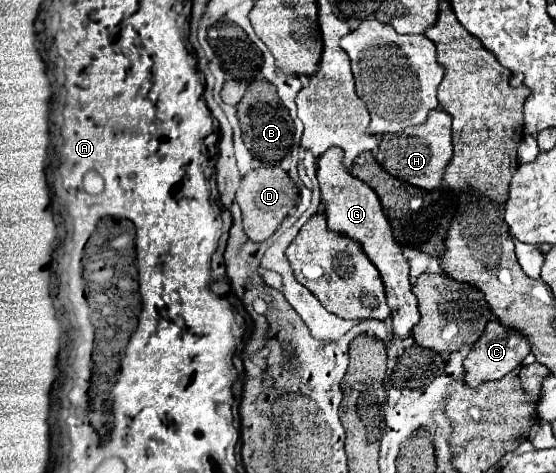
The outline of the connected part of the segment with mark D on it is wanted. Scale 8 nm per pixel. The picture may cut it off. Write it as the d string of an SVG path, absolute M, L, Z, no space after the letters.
M260 167L260 169L254 169L242 177L242 183L236 191L236 203L242 209L244 233L252 241L266 241L278 229L282 219L296 207L298 187L288 177L288 173L282 171L280 167Z

